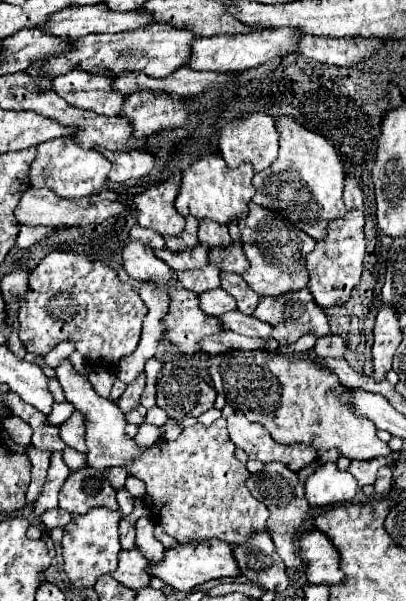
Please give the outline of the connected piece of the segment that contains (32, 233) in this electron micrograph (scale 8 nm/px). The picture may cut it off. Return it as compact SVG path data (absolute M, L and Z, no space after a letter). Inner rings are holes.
M18 225L18 239L16 239L16 247L22 247L22 249L28 249L32 247L34 243L58 233L62 227L22 227Z

